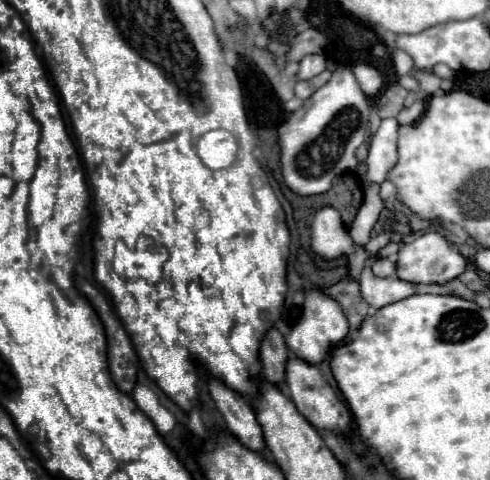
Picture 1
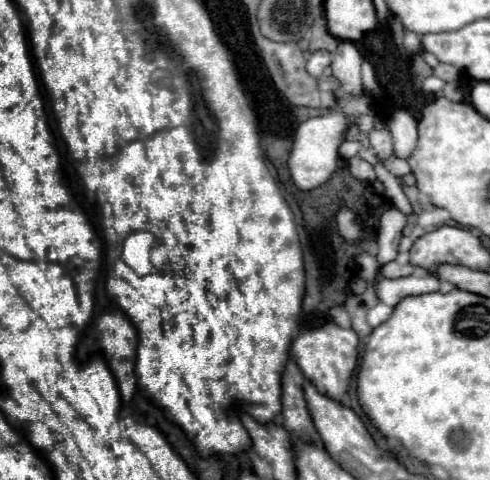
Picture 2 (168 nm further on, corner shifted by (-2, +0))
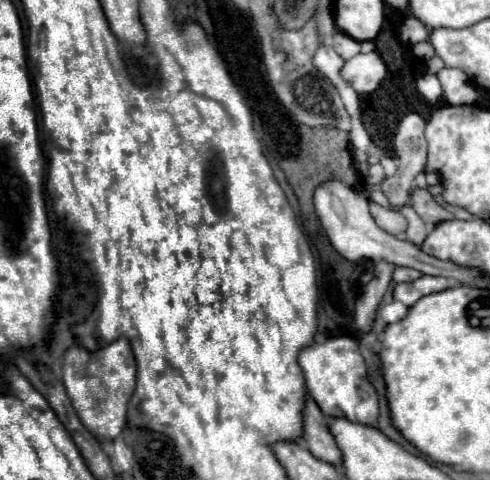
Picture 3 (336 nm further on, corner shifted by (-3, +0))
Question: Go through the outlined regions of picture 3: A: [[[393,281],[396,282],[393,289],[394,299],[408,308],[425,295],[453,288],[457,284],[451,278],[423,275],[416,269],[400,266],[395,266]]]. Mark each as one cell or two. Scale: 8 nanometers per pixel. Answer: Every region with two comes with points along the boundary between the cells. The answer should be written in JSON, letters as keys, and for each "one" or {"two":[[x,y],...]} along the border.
{"A":{"two":[[422,273],[413,280],[402,281],[396,284]]}}

